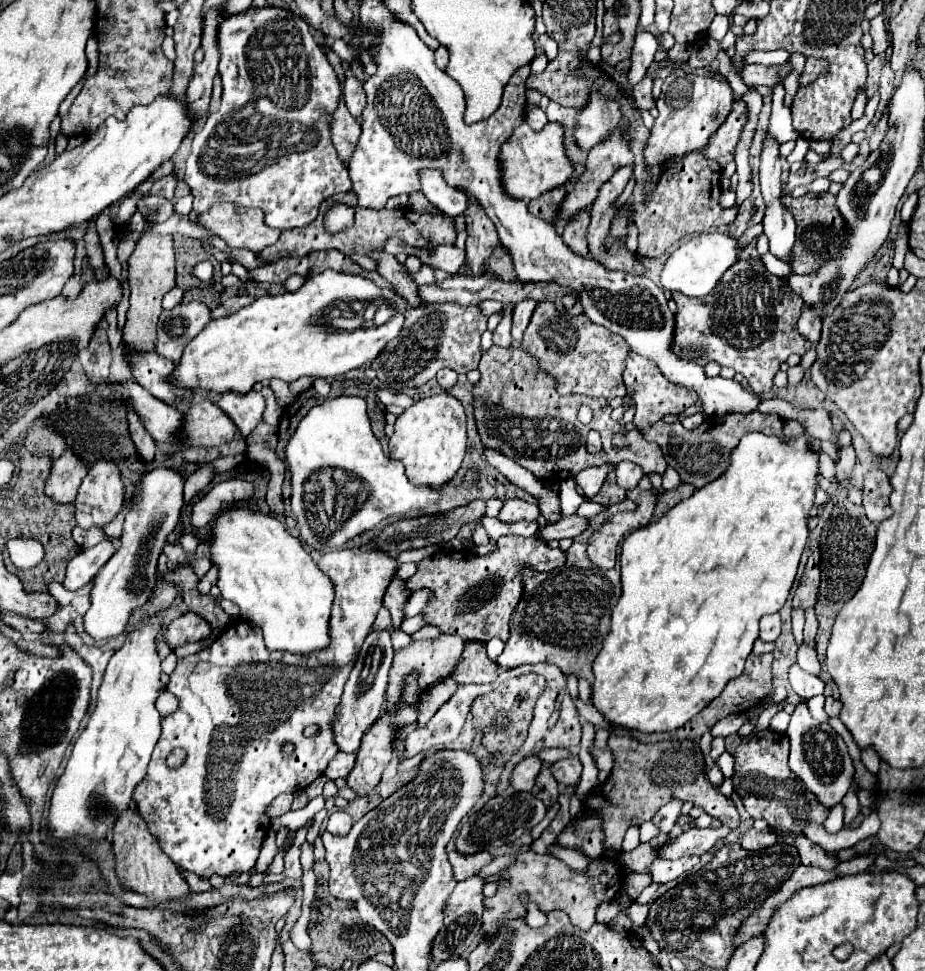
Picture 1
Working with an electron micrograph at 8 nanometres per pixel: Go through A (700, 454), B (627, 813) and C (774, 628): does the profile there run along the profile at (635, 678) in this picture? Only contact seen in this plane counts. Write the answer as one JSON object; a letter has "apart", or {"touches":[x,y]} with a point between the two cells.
{"A":{"touches":[734,449]},"B":{"touches":[625,730]},"C":{"touches":[760,620]}}

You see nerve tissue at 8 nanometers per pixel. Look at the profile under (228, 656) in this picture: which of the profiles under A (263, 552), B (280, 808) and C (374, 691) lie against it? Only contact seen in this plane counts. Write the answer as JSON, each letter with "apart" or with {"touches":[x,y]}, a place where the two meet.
{"A":{"touches":[328,624]},"B":{"touches":[272,800]},"C":{"touches":[342,692]}}

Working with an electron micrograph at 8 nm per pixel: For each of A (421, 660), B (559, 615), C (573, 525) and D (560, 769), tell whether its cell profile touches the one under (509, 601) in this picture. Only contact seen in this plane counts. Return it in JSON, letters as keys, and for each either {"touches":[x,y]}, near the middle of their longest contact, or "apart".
{"A":{"touches":[456,635]},"B":{"touches":[516,606]},"C":{"touches":[540,539]},"D":"apart"}

